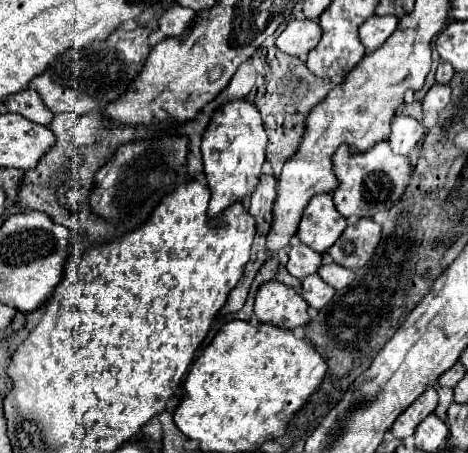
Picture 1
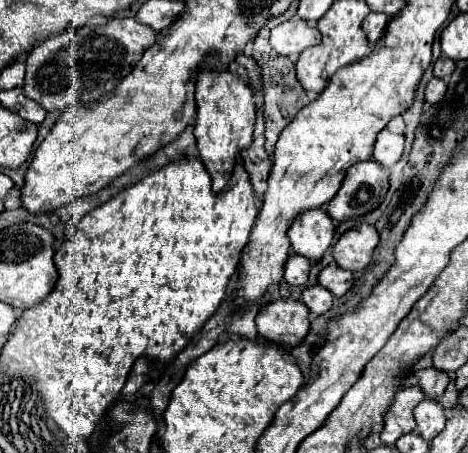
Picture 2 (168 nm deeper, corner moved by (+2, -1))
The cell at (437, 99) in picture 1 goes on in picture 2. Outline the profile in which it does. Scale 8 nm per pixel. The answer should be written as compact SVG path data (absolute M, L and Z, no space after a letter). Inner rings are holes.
M432 77L430 83L426 85L426 101L430 105L436 105L436 103L440 103L444 99L444 93L446 93L446 83L436 79L436 77Z

